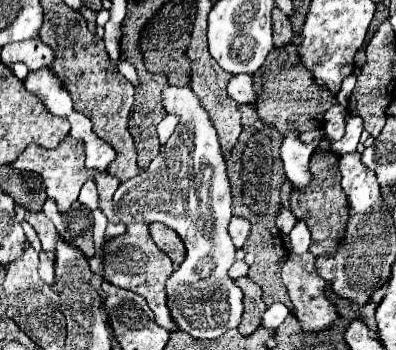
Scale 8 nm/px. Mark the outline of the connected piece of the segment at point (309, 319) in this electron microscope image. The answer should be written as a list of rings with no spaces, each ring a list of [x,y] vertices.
[[[305,252],[301,256],[291,254],[287,262],[283,264],[283,282],[289,292],[289,298],[295,306],[295,316],[301,320],[305,332],[319,332],[329,328],[339,316],[335,312],[335,306],[325,298],[325,280],[315,270],[315,256],[311,252]]]

